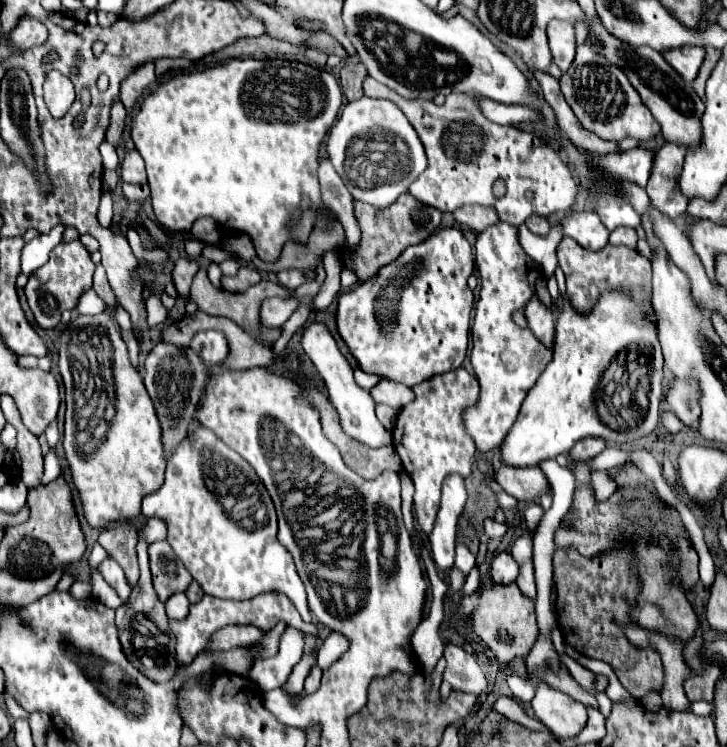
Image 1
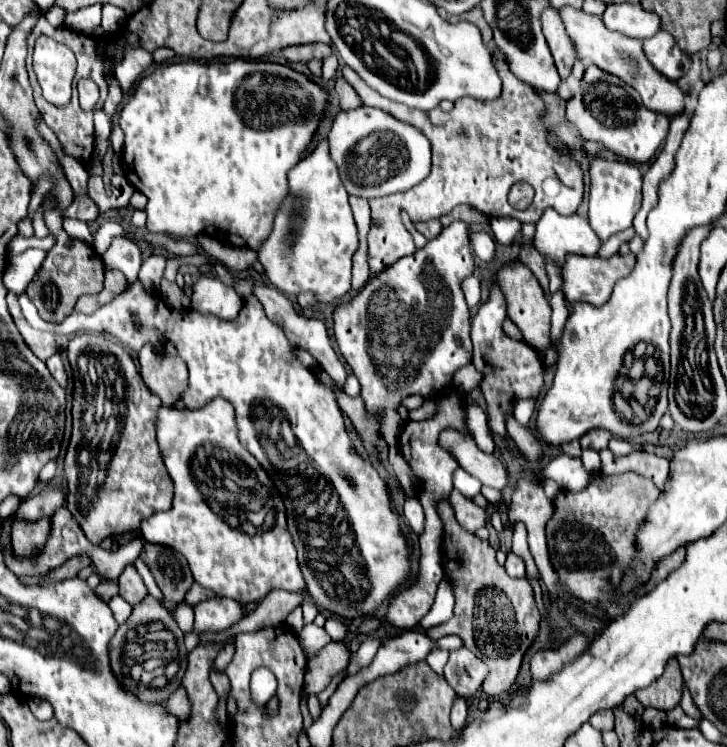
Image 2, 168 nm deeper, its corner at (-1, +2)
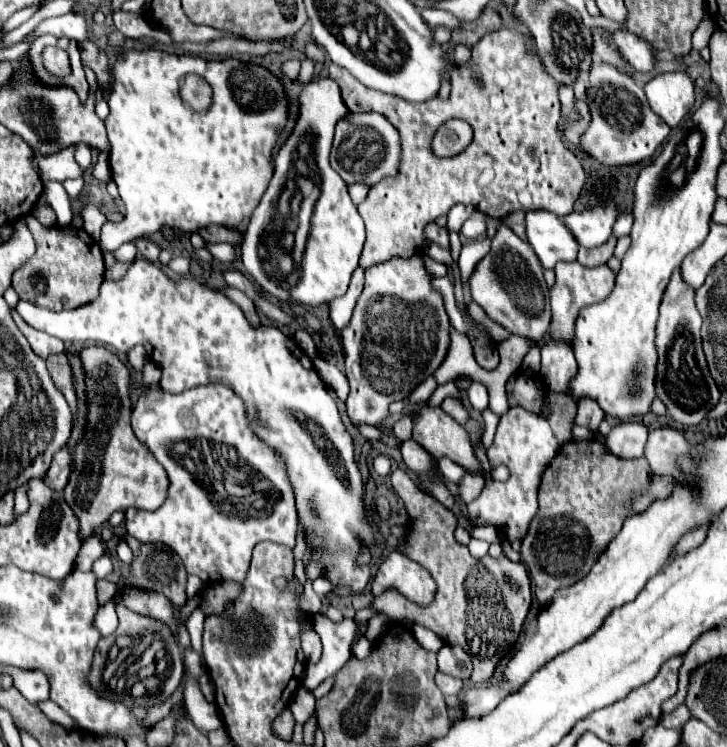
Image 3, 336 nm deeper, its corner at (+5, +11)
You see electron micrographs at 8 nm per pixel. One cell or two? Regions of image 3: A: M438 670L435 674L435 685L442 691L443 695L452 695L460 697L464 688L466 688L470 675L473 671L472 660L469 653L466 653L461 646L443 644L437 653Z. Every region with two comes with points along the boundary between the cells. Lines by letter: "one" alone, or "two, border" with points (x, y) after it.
A: two, border (439, 669), (446, 674), (467, 682)

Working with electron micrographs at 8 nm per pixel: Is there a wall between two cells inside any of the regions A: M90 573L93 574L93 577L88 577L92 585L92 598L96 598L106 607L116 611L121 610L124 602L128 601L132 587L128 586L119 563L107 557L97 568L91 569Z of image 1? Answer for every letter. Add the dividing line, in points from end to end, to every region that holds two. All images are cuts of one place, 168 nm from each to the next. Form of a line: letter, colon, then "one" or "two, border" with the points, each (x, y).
A: two, border (97, 568), (97, 572), (124, 601)

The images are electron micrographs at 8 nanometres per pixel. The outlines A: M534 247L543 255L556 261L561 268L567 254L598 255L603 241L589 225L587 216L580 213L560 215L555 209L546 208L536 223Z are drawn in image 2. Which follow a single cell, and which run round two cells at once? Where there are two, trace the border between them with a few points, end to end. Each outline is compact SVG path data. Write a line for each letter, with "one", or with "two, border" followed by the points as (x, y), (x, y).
A: one

